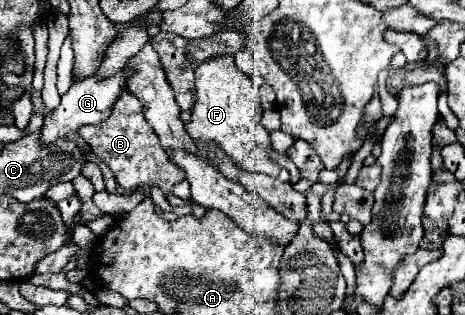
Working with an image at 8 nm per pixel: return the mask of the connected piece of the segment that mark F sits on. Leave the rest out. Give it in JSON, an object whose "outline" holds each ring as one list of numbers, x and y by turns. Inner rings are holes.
{"outline":[[226,54,208,58,196,68,196,104,190,124,186,124,186,132,200,144,214,140,244,170,264,172,276,178,280,166,274,164,264,152,270,146,270,136,268,130,260,124,260,118,262,104,258,90,254,88,250,76,236,68,234,56]]}

